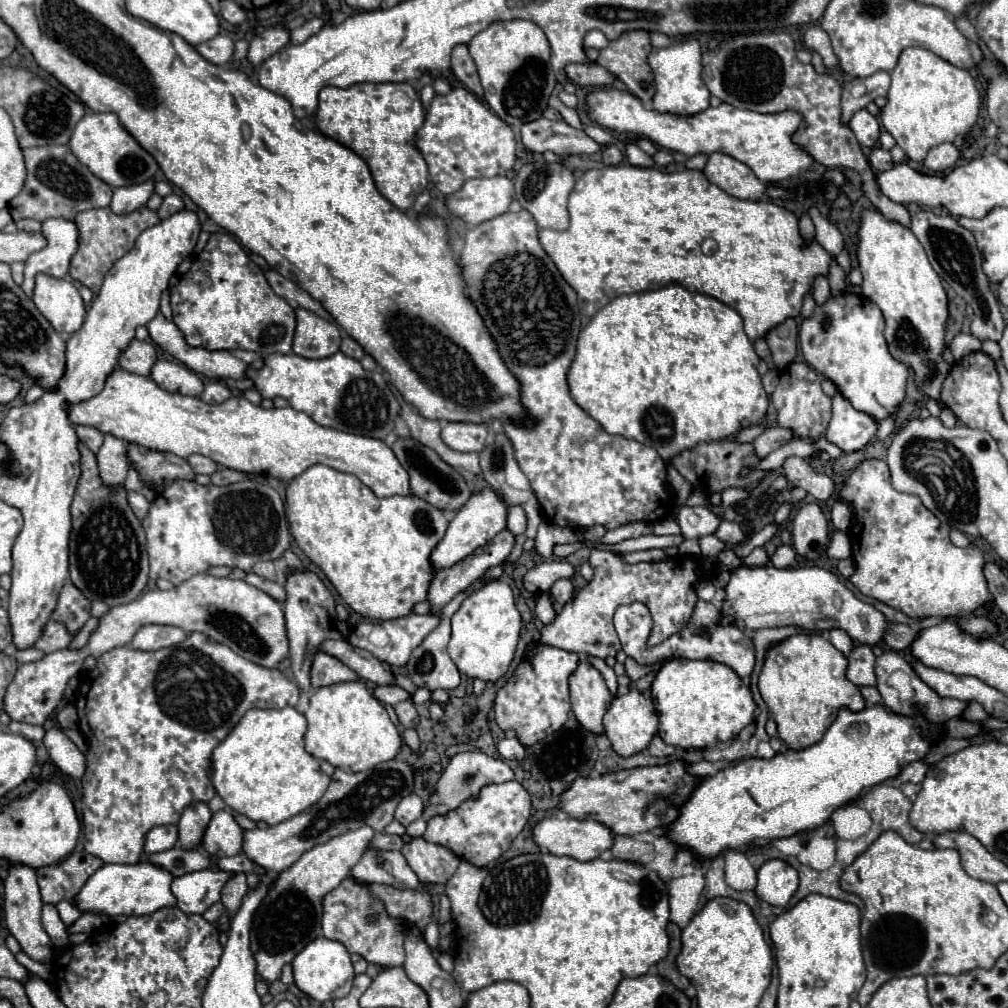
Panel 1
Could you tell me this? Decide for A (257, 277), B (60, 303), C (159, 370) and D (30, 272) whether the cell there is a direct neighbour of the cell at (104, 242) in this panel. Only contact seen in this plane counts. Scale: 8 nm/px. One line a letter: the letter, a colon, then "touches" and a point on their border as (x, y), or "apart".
A: apart
B: touches (72, 280)
C: apart
D: touches (77, 247)

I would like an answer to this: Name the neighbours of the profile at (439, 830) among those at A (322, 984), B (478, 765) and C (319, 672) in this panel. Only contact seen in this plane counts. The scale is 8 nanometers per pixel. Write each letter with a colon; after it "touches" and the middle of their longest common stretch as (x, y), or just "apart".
A: apart
B: touches (463, 801)
C: apart

